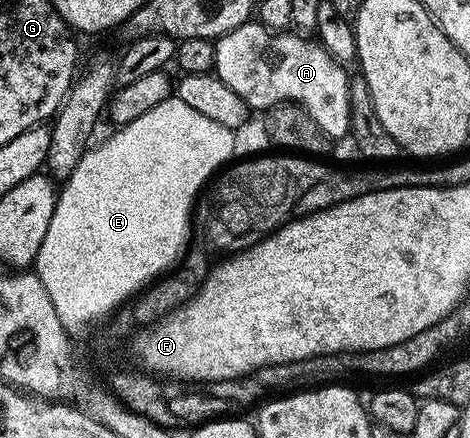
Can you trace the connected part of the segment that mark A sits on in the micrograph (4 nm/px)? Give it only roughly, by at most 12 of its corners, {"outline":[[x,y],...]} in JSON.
{"outline":[[252,26],[215,40],[214,73],[249,108],[291,101],[319,117],[345,68],[280,33],[252,55]]}

